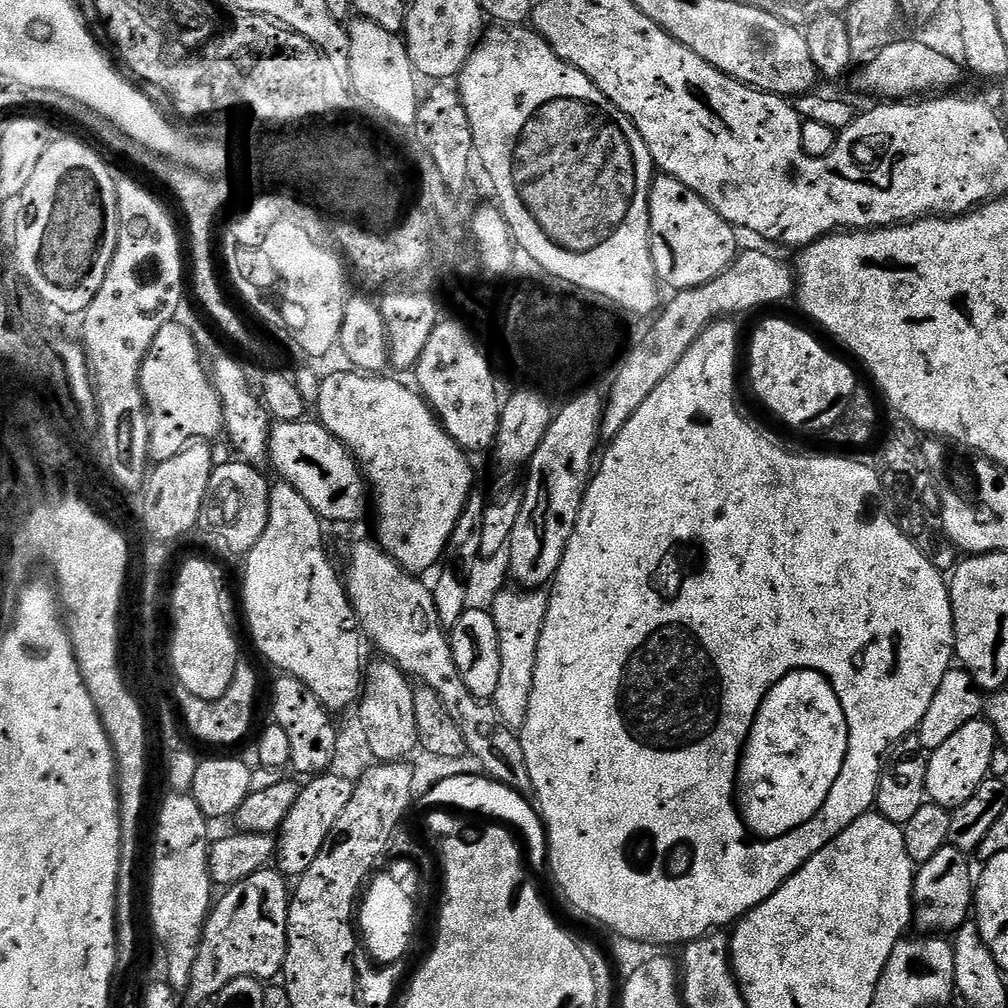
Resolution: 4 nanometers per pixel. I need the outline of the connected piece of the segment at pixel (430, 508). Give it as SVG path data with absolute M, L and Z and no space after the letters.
M347 371L319 381L320 393L314 405L315 411L320 411L319 423L351 453L370 489L371 503L372 500L376 503L375 543L405 572L424 574L420 572L428 572L441 563L454 534L459 515L474 487L472 464L467 460L465 449L453 442L419 391L408 389L396 380L383 380L385 377L380 374Z

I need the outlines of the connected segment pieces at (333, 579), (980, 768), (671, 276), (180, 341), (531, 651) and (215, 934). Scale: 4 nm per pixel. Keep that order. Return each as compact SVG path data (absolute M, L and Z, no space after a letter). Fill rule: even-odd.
M276 482L269 487L268 490L268 517L266 518L266 530L262 530L262 538L258 538L258 542L255 544L252 549L250 549L246 553L246 559L243 561L244 564L244 616L248 619L248 632L252 635L252 640L256 643L256 648L261 652L262 655L265 656L266 659L269 660L270 663L273 664L274 667L280 668L279 670L285 676L293 676L298 680L298 682L302 683L307 687L313 694L314 698L318 698L318 702L322 702L325 708L328 709L329 713L337 714L336 712L340 712L343 708L348 707L351 703L352 705L357 701L361 691L362 691L362 664L360 668L360 640L362 644L362 636L358 631L358 625L354 619L354 613L352 610L352 604L348 600L348 593L344 591L344 582L341 576L341 573L338 571L338 568L335 568L334 565L328 561L328 552L324 549L324 528L325 525L322 523L319 516L316 515L316 512L312 507L306 502L306 498L302 498L302 494L298 494L296 490L289 484L283 482Z
M977 718L966 722L942 746L931 749L930 758L927 757L925 790L927 799L933 804L946 809L962 806L984 780L989 779L990 758L998 747L996 729L988 723L987 719Z
M657 175L648 191L652 261L656 279L665 289L702 286L732 265L738 255L737 229L719 216L694 190L673 176ZM665 284L665 285L664 285Z
M173 322L162 326L162 330L158 330L158 334L154 338L154 342L150 346L150 350L146 354L146 358L142 362L140 367L140 392L144 396L144 406L148 414L148 454L153 461L159 462L161 460L166 460L174 458L181 451L188 447L189 444L195 441L211 441L211 436L221 435L224 426L224 407L220 405L220 399L218 394L214 390L210 379L209 369L200 361L200 348L196 345L196 340L192 337L192 332L188 328L183 328L180 322Z
M508 586L494 598L490 609L494 626L498 630L502 664L502 670L498 673L498 690L494 690L491 703L501 722L513 730L520 729L526 722L526 710L530 706L530 690L534 686L534 662L538 654L538 638L542 634L542 622L546 618L547 605L547 591L521 590L516 586Z
M267 867L250 874L250 878L227 889L223 895L209 911L200 936L200 949L186 993L186 999L192 1004L204 1004L208 999L219 997L220 991L234 978L253 976L268 982L271 976L279 977L284 971L288 949L289 881L279 871Z

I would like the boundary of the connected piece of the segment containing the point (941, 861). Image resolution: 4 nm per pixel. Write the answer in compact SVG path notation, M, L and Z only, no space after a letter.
M945 846L930 858L930 862L919 865L915 869L912 882L912 907L914 924L924 934L952 934L963 924L969 923L970 913L974 908L974 872L968 869L969 857L957 848Z

